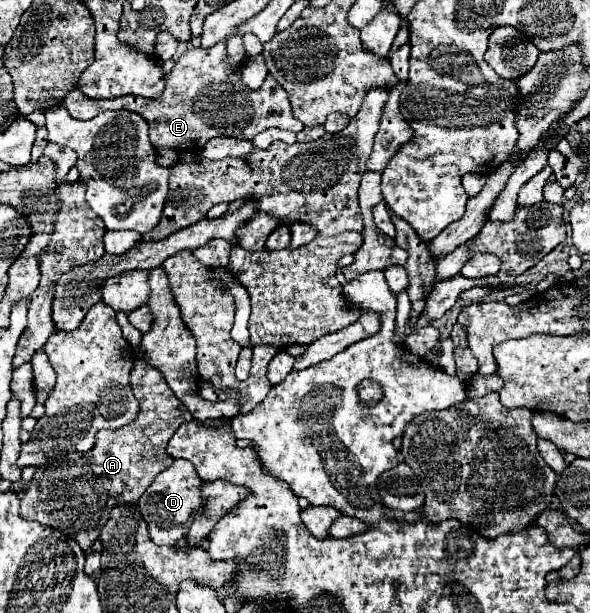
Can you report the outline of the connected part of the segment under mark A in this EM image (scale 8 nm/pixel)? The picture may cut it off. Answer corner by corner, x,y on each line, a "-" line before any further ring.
145,361
135,363
135,367
131,371
131,387
133,387
135,397
139,399
139,413
137,413
135,421
131,421
131,423
127,423
127,425
123,425
123,427
119,427
115,431
97,433
95,447
91,451
87,451
87,453
69,453
57,465
41,465
41,467
37,467
37,471
35,471
31,483
29,483
29,489
21,497
19,515
23,519
37,521
41,525
59,529
61,533
73,537
81,545
81,549
89,549
93,545
93,541
99,537
101,525
109,517
109,509
115,503
137,503
137,499
153,483
155,475
161,473
161,469
167,469
171,465
173,457
169,457
167,451
165,451
167,441
177,431
177,427
181,423
185,423
185,421
191,421
193,415
173,395
167,381
163,379
163,375

